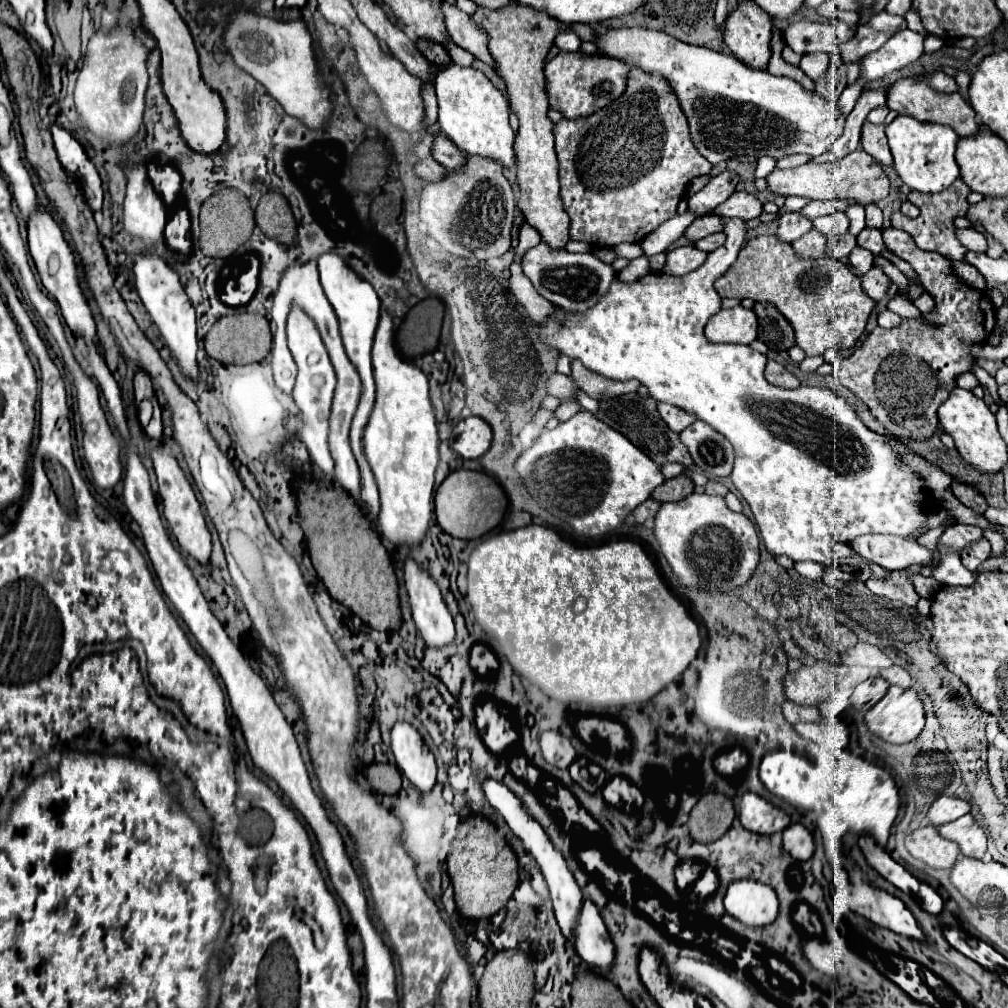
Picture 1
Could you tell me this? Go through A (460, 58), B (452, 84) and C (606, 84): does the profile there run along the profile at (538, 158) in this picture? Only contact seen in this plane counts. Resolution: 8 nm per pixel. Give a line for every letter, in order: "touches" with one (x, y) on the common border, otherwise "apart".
A: apart
B: touches (514, 149)
C: touches (545, 85)

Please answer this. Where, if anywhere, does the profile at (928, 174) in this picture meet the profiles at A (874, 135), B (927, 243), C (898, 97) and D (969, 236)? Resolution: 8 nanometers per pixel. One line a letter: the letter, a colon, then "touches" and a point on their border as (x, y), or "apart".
A: touches (888, 145)
B: touches (939, 191)
C: touches (931, 122)
D: apart

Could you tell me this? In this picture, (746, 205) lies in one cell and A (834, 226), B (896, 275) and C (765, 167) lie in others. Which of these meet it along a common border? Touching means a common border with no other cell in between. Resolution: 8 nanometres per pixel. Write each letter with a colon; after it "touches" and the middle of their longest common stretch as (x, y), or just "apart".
A: apart
B: apart
C: apart

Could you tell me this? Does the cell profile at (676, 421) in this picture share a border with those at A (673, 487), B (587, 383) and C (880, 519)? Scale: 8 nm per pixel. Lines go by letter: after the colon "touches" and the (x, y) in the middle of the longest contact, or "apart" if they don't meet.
A: apart
B: apart
C: touches (679, 407)

